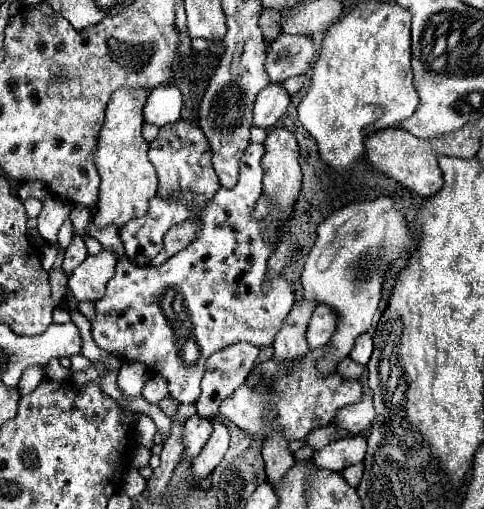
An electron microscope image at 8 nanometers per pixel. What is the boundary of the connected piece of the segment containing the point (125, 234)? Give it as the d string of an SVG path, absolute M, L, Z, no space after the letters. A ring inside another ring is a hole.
M250 144L246 148L246 154L242 156L242 168L240 178L234 190L218 188L218 192L208 200L204 206L204 212L198 216L192 216L184 202L170 202L160 200L154 196L149 202L146 216L134 218L128 224L120 228L120 238L126 250L126 256L136 262L132 264L126 260L118 260L116 264L116 276L108 282L106 294L96 302L96 318L92 322L92 338L98 344L98 348L106 352L120 352L126 360L136 360L146 364L150 370L162 374L168 380L170 396L184 404L184 402L196 402L200 396L200 380L206 368L206 360L222 350L224 346L230 346L234 342L250 342L258 348L270 346L282 328L288 312L294 306L294 292L286 278L278 276L270 284L264 280L266 274L266 262L270 254L274 252L274 244L270 240L264 240L266 230L260 228L260 220L252 220L252 212L256 208L256 202L262 194L262 158L266 154L264 144ZM184 220L196 220L202 222L202 230L198 238L182 252L166 260L162 266L146 266L154 256L158 256L164 248L164 234L168 228L184 222Z

